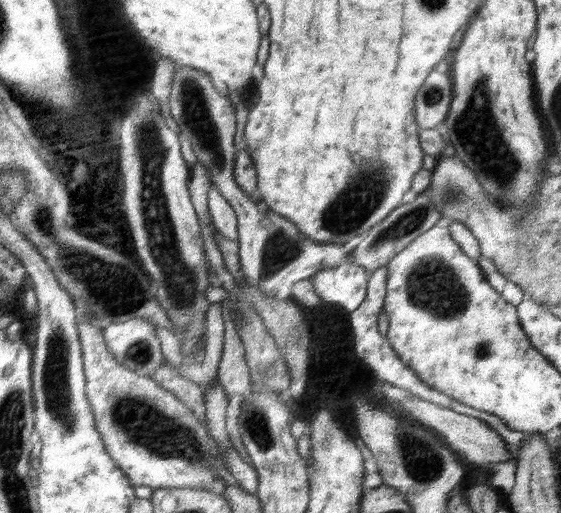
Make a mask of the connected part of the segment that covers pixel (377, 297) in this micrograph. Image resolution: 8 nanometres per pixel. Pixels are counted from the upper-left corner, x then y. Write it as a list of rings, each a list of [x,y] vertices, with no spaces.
[[[383,265],[382,267],[379,267],[376,274],[370,276],[369,285],[366,286],[366,297],[364,297],[364,301],[362,301],[353,312],[349,312],[350,327],[354,333],[354,353],[368,366],[368,368],[370,368],[376,383],[384,387],[392,385],[393,387],[408,390],[412,392],[412,394],[420,396],[420,399],[428,400],[428,402],[441,405],[442,407],[447,407],[456,413],[469,415],[480,421],[485,421],[491,429],[495,429],[497,433],[499,433],[500,437],[508,437],[510,433],[520,435],[520,432],[522,431],[514,431],[513,429],[510,429],[505,424],[505,421],[497,417],[497,415],[492,415],[486,411],[480,411],[469,405],[464,405],[456,400],[452,400],[448,395],[442,394],[442,392],[438,390],[434,390],[432,386],[428,386],[426,383],[422,383],[421,377],[416,375],[414,371],[410,370],[410,368],[408,368],[408,366],[396,356],[396,352],[392,350],[390,342],[388,342],[388,335],[382,336],[378,331],[378,315],[381,309],[383,309],[386,295],[386,284],[387,265]]]

